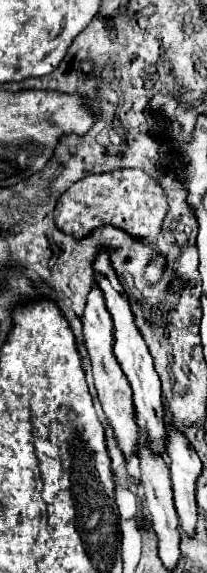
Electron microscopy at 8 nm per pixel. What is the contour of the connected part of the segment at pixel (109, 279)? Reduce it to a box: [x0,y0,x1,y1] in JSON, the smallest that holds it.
[93,251,167,457]

